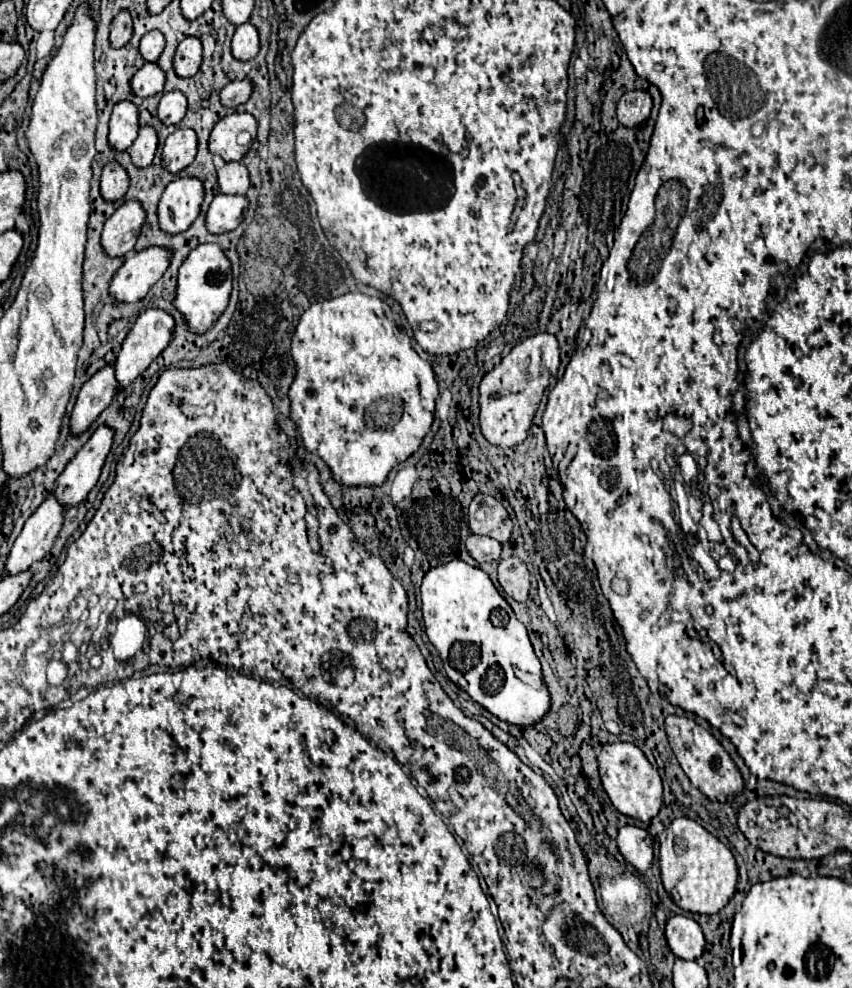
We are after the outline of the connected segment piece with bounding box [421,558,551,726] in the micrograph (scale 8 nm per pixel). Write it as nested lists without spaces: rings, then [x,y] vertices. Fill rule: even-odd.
[[[451,560],[447,564],[441,564],[437,568],[431,568],[421,582],[421,612],[423,612],[423,624],[425,634],[429,642],[439,652],[447,676],[461,686],[475,702],[479,702],[483,708],[487,708],[491,714],[495,714],[499,720],[505,720],[509,724],[517,726],[531,726],[539,722],[551,708],[549,690],[543,682],[541,664],[539,658],[533,652],[533,646],[527,636],[527,628],[515,618],[511,606],[505,602],[505,598],[499,594],[491,578],[481,570],[475,568],[463,560]],[[493,608],[503,608],[509,614],[509,622],[503,628],[497,628],[491,624],[489,614]]]

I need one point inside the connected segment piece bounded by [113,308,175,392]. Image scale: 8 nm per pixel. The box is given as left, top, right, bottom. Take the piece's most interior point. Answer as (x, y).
(151, 334)

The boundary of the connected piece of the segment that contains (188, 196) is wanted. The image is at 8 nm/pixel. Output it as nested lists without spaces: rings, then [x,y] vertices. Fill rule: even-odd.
[[[177,178],[173,180],[157,206],[159,228],[171,236],[185,232],[193,220],[199,216],[203,202],[203,184],[195,178]]]

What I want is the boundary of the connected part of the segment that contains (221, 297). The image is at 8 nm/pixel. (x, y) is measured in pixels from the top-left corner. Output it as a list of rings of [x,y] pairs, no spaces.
[[[201,244],[189,252],[185,262],[179,266],[177,290],[173,306],[183,314],[187,326],[195,334],[205,334],[217,318],[225,312],[231,294],[231,268],[225,252],[217,244]]]

